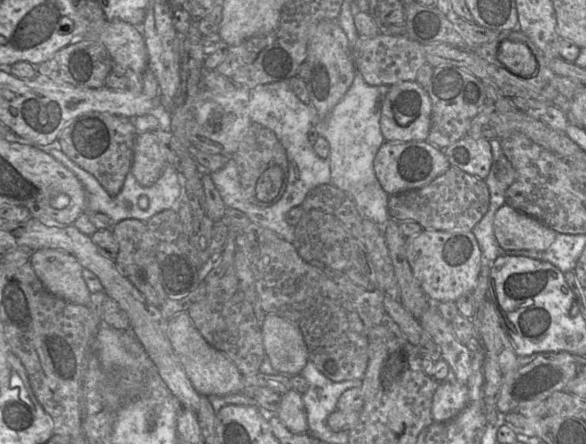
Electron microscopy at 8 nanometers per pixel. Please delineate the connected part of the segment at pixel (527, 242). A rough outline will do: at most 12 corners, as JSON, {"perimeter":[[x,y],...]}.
{"perimeter":[[506,204],[493,230],[504,250],[545,251],[557,234]]}

